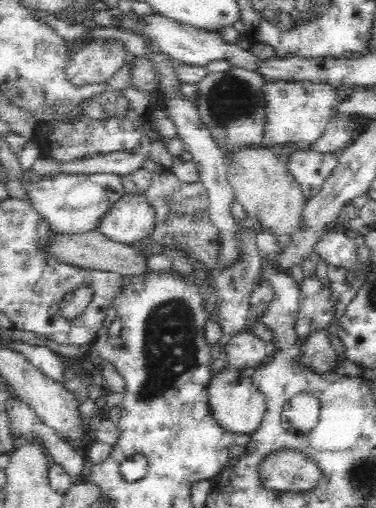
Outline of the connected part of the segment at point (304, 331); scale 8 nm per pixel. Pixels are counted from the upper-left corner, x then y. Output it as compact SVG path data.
M316 276L304 277L300 283L299 311L295 332L299 338L325 329L334 319L335 296Z

